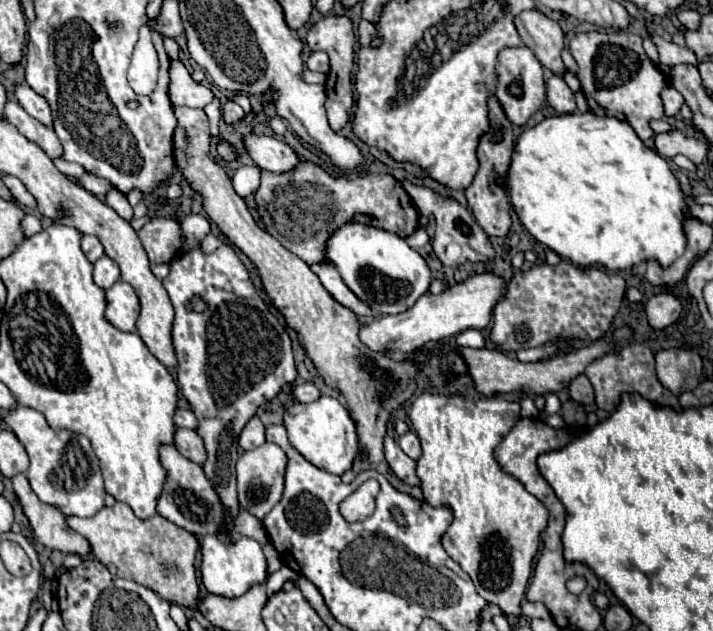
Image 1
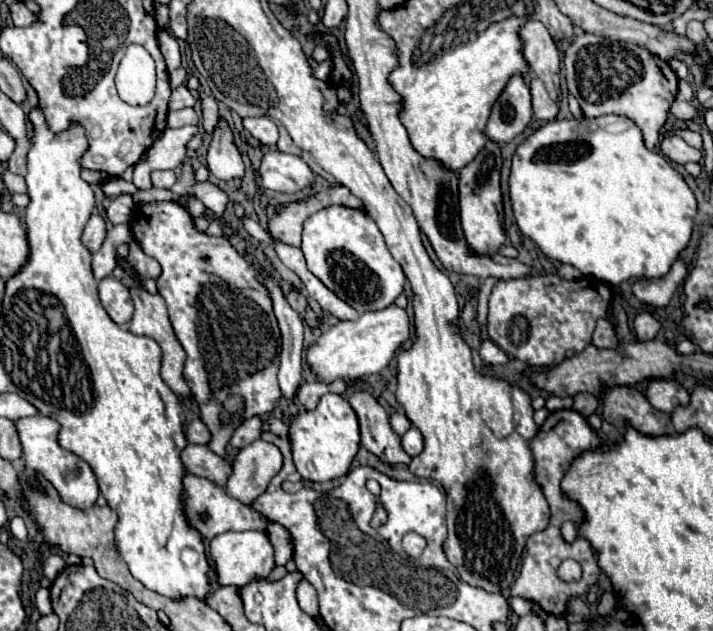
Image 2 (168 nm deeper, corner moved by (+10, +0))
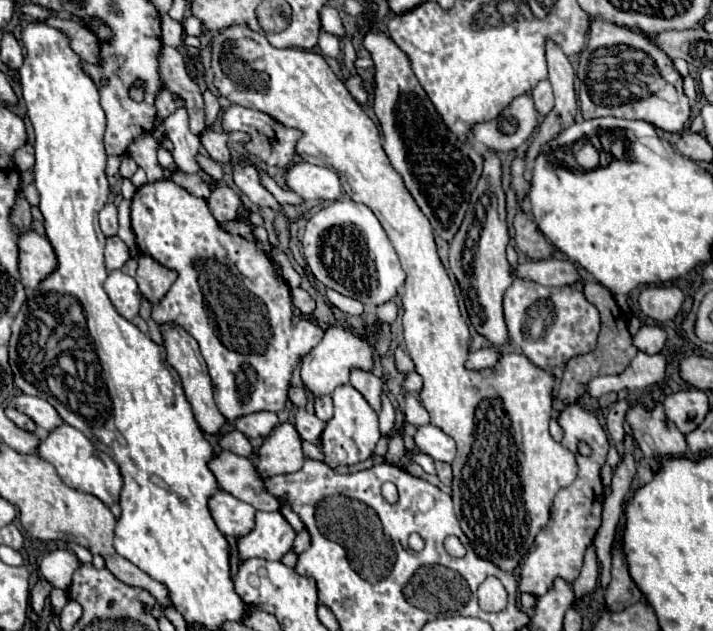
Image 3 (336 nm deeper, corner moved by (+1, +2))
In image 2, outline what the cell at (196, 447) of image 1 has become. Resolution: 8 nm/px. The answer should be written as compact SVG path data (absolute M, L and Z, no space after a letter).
M188 444L182 454L182 464L190 474L202 476L218 486L226 484L226 478L230 474L230 464L216 456L214 452L208 450L208 446L200 446L200 444Z

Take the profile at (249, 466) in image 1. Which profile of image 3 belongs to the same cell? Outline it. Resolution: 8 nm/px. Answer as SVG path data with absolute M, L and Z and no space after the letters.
M291 422L279 424L263 442L257 454L257 472L263 478L275 474L291 474L303 466L301 436Z

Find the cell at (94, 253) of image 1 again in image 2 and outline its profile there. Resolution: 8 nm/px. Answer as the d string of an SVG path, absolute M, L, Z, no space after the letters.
M90 216L90 220L84 226L84 232L82 232L82 244L90 252L96 252L102 246L104 236L106 236L106 226L104 226L102 216Z

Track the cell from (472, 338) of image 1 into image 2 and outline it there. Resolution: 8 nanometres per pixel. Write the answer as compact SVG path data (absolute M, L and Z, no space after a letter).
M492 340L482 342L482 346L480 346L480 356L482 356L482 360L484 360L486 364L494 364L494 366L498 366L498 364L508 364L508 362L510 362L510 356L508 356L500 346L496 346Z

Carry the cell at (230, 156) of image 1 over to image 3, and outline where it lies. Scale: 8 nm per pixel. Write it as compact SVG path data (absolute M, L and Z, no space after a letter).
M233 164L233 178L235 178L235 184L241 190L241 194L247 196L247 200L251 200L253 204L269 206L271 210L281 210L281 206L273 198L273 194L261 184L259 172L255 168Z

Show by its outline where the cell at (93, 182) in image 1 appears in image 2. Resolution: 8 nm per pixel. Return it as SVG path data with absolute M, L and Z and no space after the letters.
M114 178L114 180L106 180L106 182L102 182L100 184L100 188L102 188L102 192L106 194L106 196L120 196L120 194L134 194L136 192L136 186L130 182L126 182L126 180L122 180L122 178Z

